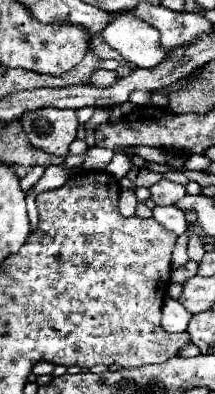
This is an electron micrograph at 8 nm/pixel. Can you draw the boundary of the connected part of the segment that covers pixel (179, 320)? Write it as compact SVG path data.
M166 298L162 306L162 328L166 332L184 332L192 314L174 298Z

